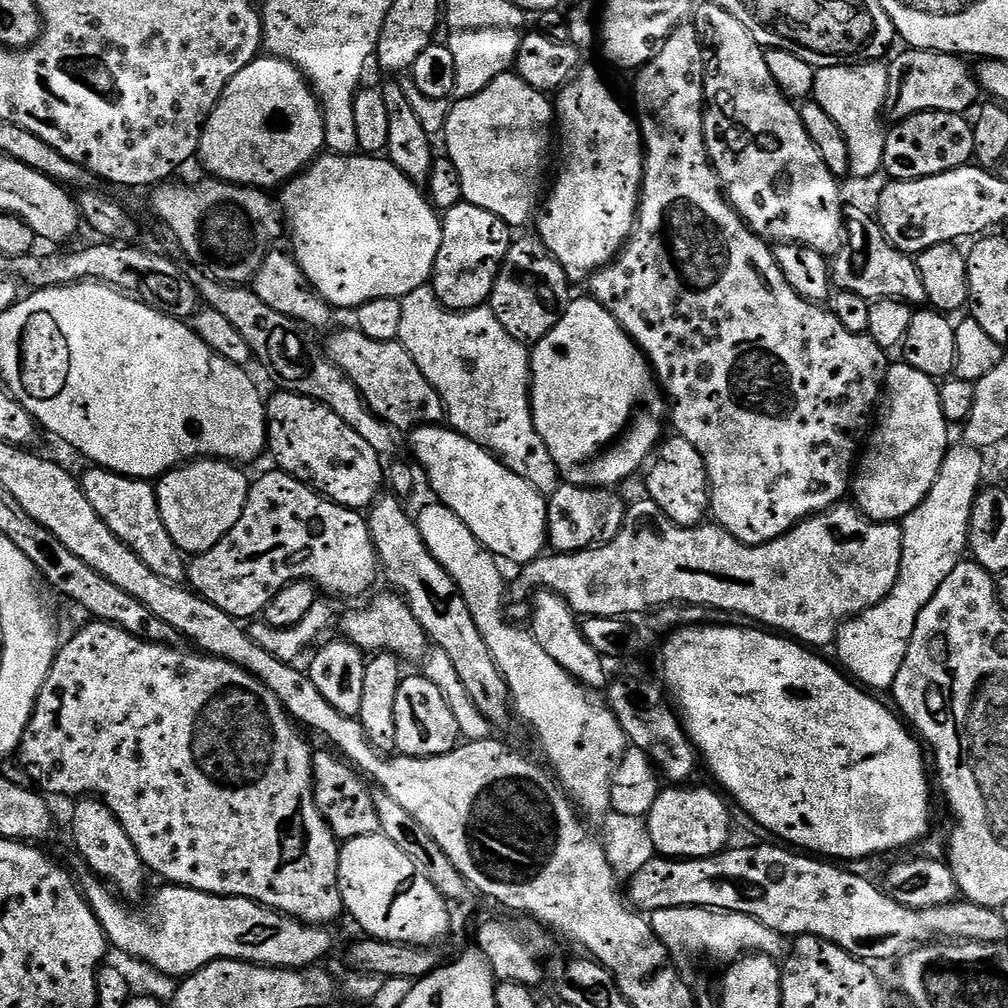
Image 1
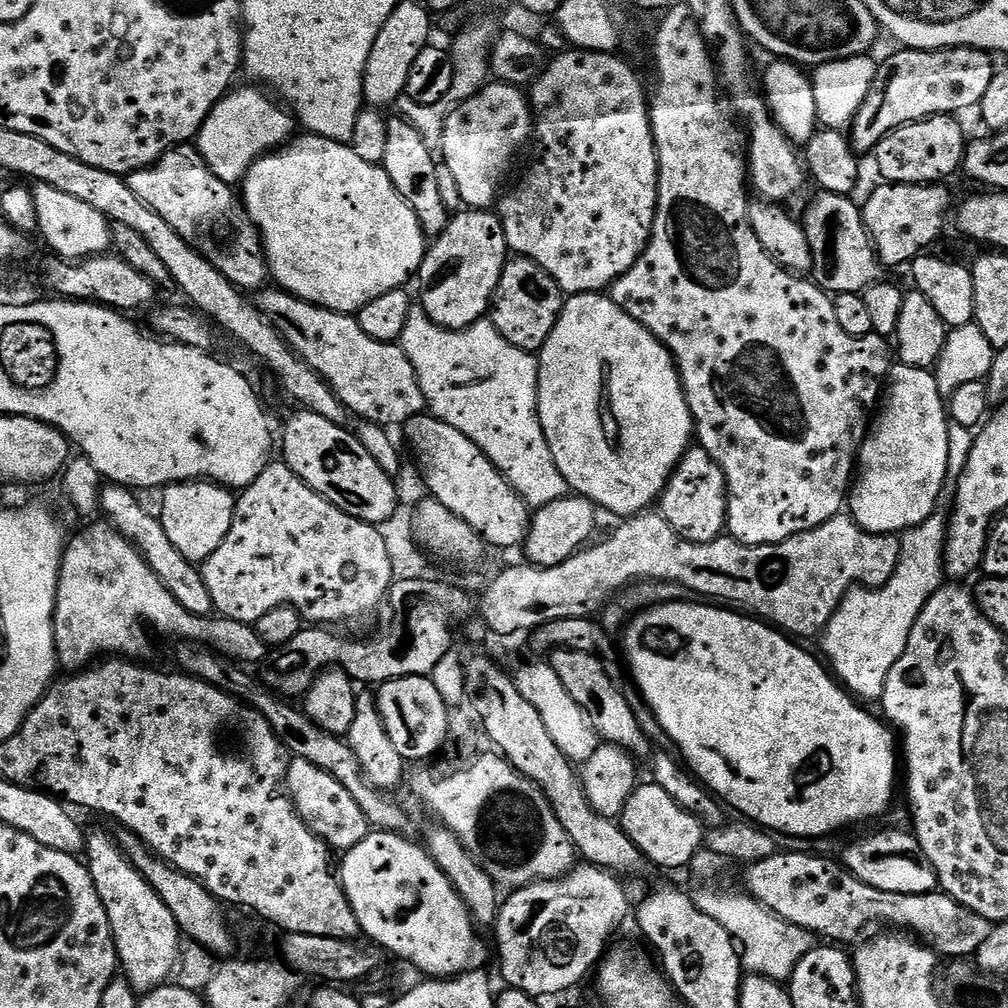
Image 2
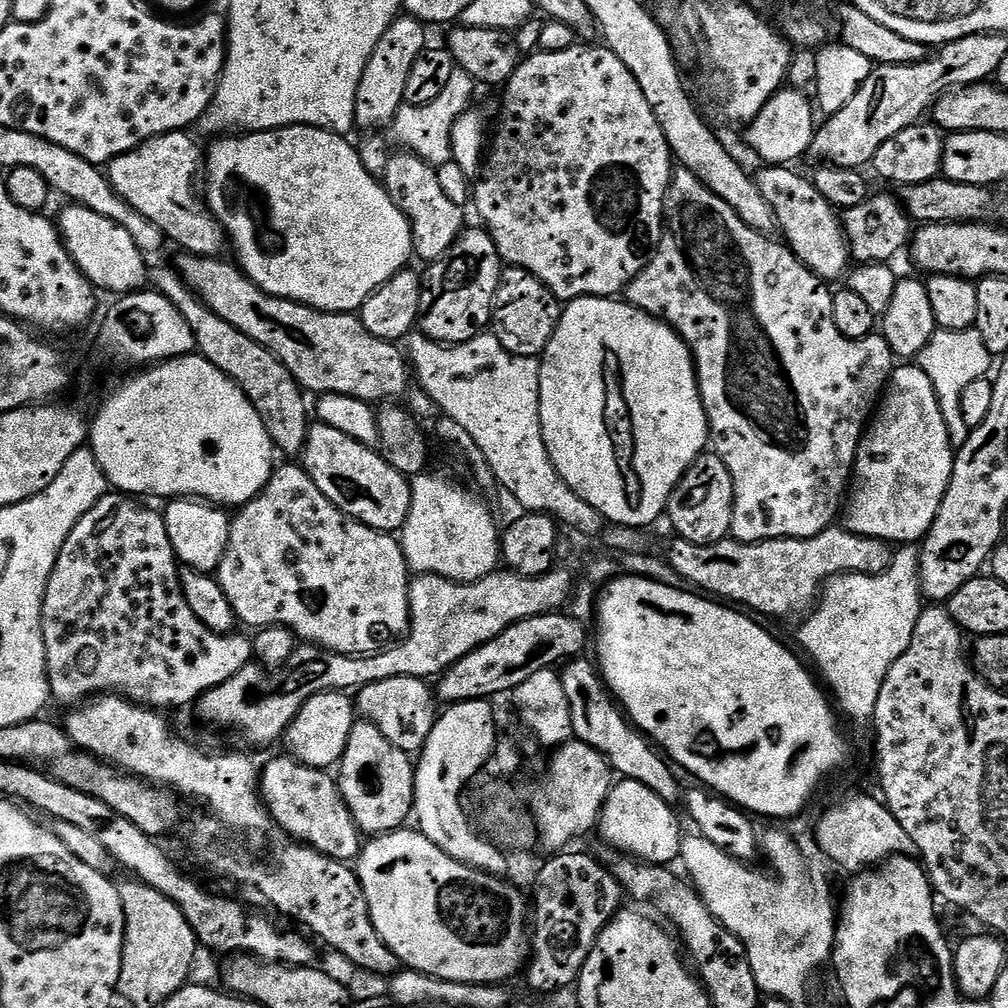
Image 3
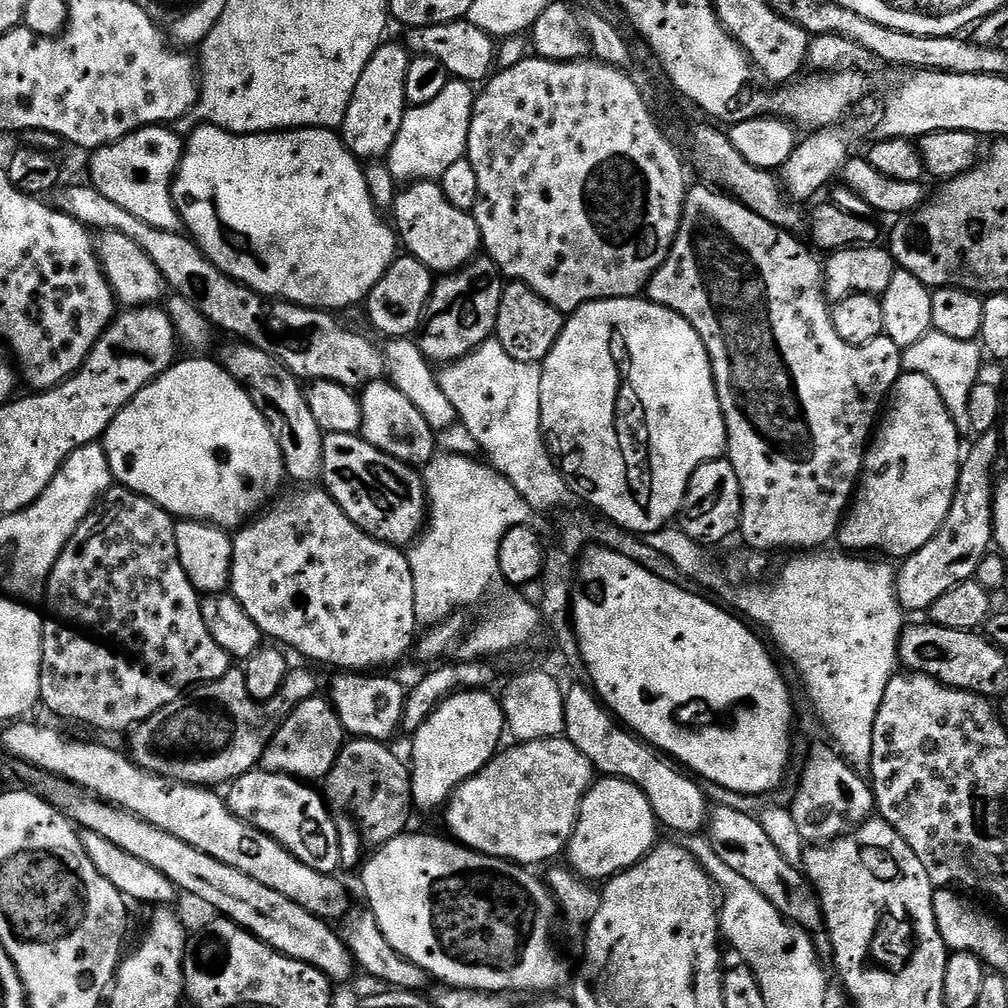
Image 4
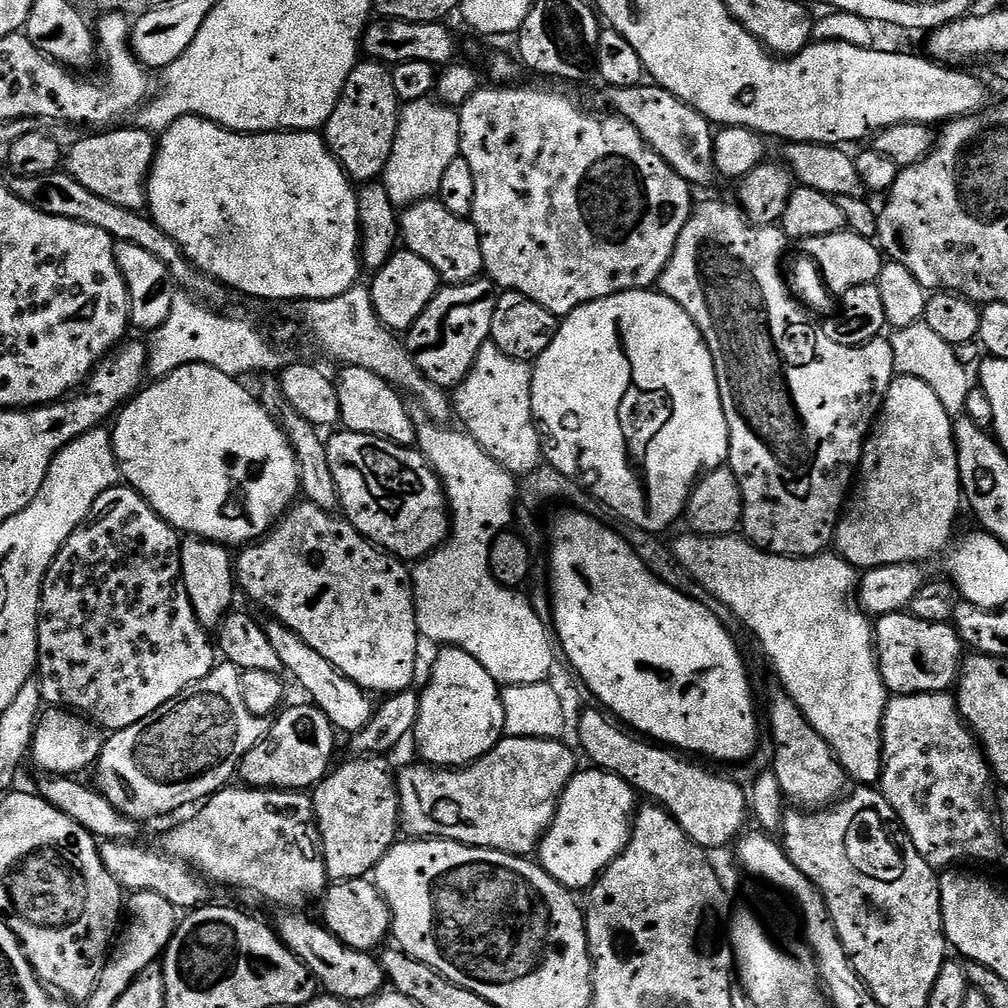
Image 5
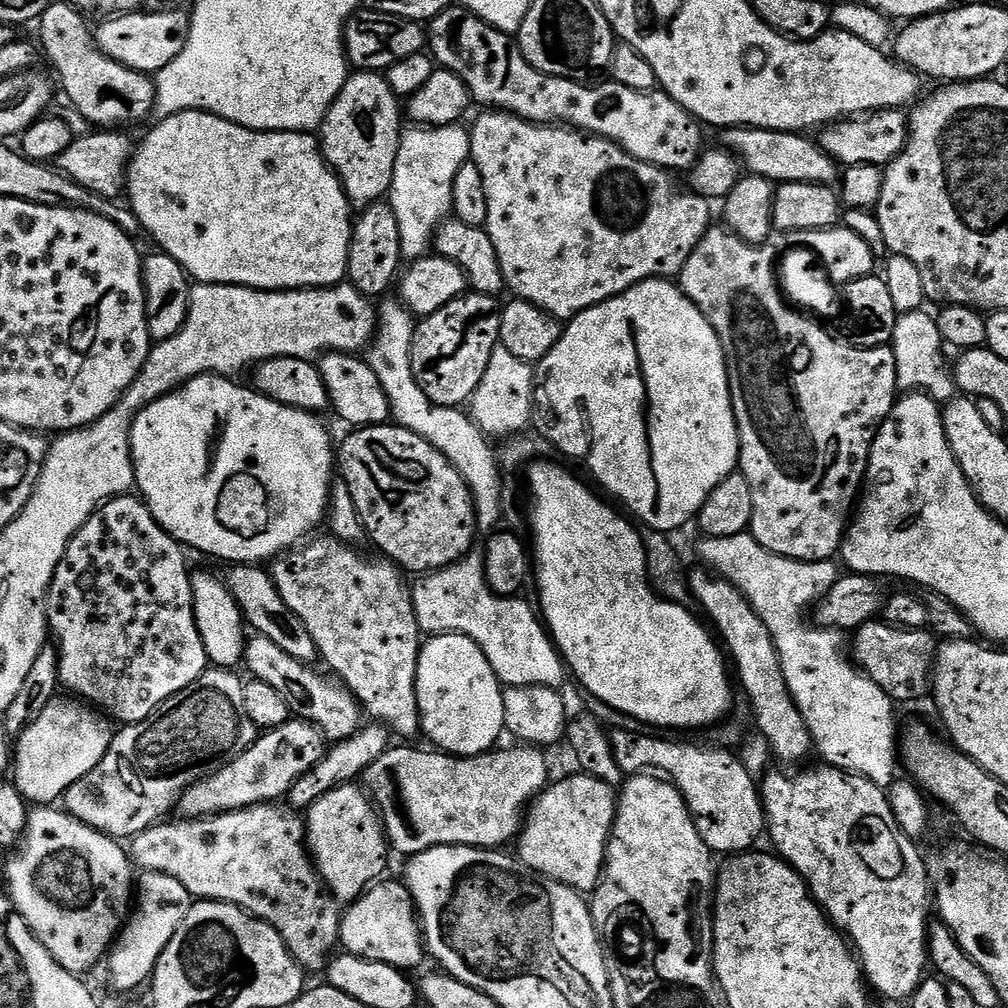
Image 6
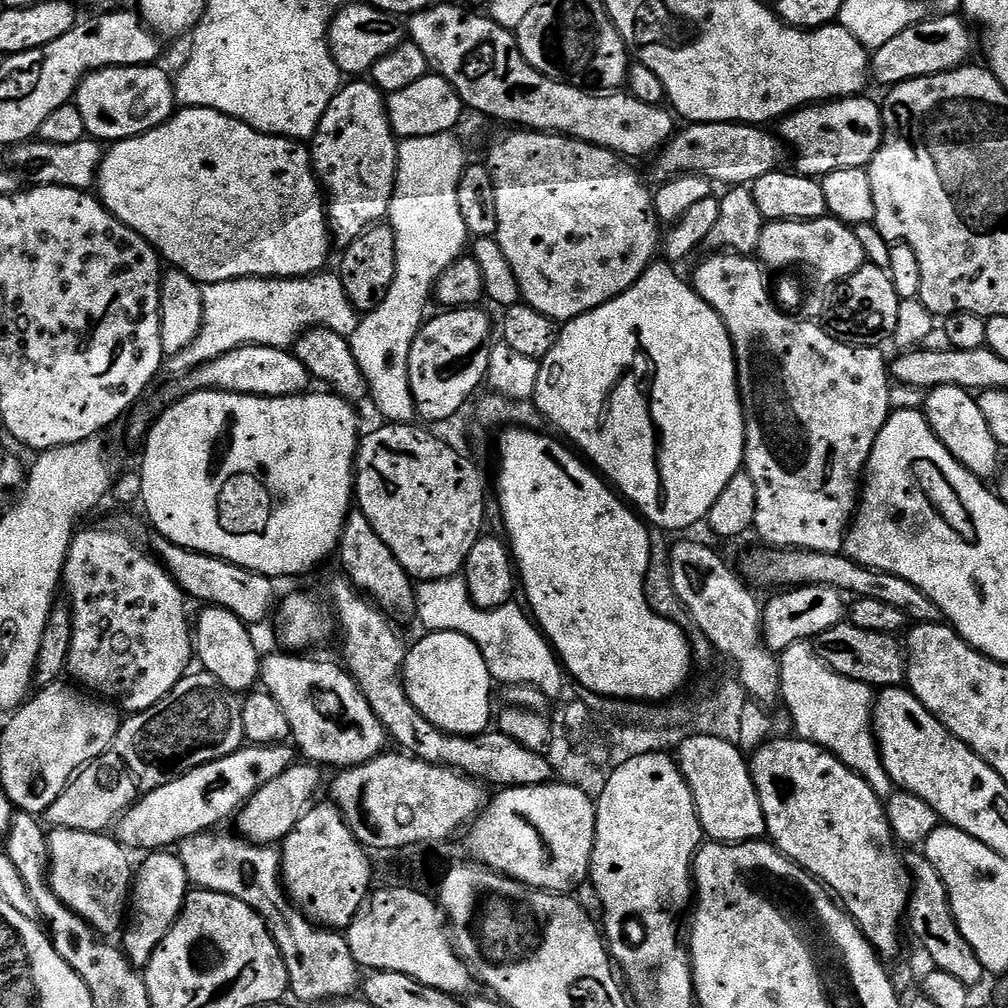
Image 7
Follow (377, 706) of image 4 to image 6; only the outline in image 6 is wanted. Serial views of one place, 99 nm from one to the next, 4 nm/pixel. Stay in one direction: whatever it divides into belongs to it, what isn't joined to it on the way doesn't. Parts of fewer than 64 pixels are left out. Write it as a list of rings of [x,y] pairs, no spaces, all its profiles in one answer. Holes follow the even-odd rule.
[[[232,566],[227,569],[226,583],[244,616],[245,625],[253,633],[270,638],[270,642],[274,642],[278,650],[286,650],[290,658],[309,666],[315,665],[318,660],[316,643],[314,638],[310,638],[310,630],[306,630],[306,622],[302,622],[302,618],[298,618],[298,614],[294,614],[286,602],[282,602],[282,594],[278,594],[276,583],[262,569],[260,566]]]

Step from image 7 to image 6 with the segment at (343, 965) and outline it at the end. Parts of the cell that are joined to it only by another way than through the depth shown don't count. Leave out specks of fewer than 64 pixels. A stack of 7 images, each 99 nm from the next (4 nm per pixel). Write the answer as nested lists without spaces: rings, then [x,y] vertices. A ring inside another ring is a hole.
[[[269,802],[237,812],[223,812],[217,816],[182,818],[178,822],[157,822],[151,828],[131,837],[131,859],[139,867],[141,864],[144,872],[165,872],[178,878],[197,901],[223,900],[225,904],[238,906],[243,912],[249,912],[251,916],[266,921],[280,935],[282,942],[305,973],[312,974],[320,967],[321,971],[325,967],[326,957],[333,951],[331,948],[340,944],[342,912],[337,901],[332,899],[325,888],[308,851],[306,824],[301,813],[291,807]]]

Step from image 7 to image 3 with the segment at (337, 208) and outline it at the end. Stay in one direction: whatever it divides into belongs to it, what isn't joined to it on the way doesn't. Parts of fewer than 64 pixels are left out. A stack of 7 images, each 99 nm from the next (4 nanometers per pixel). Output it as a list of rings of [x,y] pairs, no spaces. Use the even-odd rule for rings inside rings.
[[[401,14],[378,38],[378,46],[370,54],[366,62],[366,70],[362,74],[362,82],[358,82],[356,91],[356,128],[364,130],[384,130],[396,119],[401,107],[405,105],[406,82],[410,79],[410,70],[426,47],[424,41],[425,25],[410,15]]]

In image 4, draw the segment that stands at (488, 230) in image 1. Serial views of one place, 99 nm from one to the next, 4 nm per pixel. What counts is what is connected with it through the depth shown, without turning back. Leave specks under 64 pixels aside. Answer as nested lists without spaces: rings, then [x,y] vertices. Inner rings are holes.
[[[477,258],[437,279],[432,286],[424,316],[414,339],[424,357],[433,365],[443,366],[461,360],[479,344],[484,344],[496,331],[498,306],[505,281],[493,260]]]

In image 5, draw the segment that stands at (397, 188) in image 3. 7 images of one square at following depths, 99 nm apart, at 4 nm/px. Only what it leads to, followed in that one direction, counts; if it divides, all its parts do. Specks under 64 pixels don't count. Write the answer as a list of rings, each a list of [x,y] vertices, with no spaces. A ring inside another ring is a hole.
[[[429,198],[403,209],[399,222],[403,247],[409,252],[418,254],[418,258],[426,258],[426,262],[430,262],[430,266],[434,266],[434,270],[445,285],[469,284],[472,280],[481,279],[484,272],[482,242],[476,225],[472,223],[471,219],[450,214],[446,210],[446,206],[440,204],[439,199]]]

